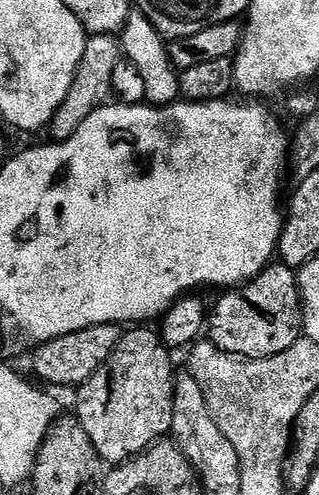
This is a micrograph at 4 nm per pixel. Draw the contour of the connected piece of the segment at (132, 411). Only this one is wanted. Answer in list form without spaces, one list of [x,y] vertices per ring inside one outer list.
[[[127,328],[100,371],[77,390],[76,416],[104,462],[125,462],[170,433],[176,376],[170,357],[171,350],[155,330]]]

